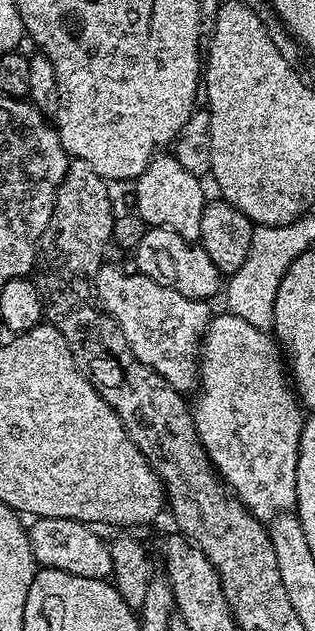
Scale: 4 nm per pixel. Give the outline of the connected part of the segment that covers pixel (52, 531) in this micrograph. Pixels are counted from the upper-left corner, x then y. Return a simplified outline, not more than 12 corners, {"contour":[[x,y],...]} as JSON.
{"contour":[[74,519],[27,526],[37,566],[108,579],[109,542]]}

